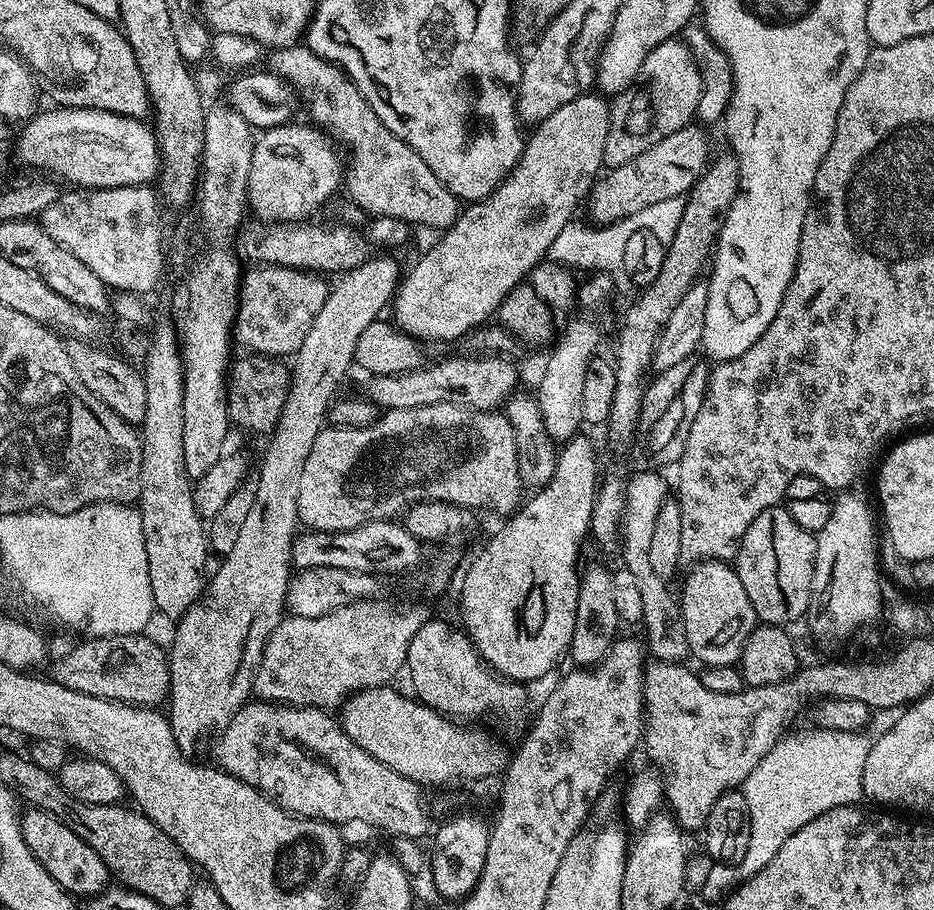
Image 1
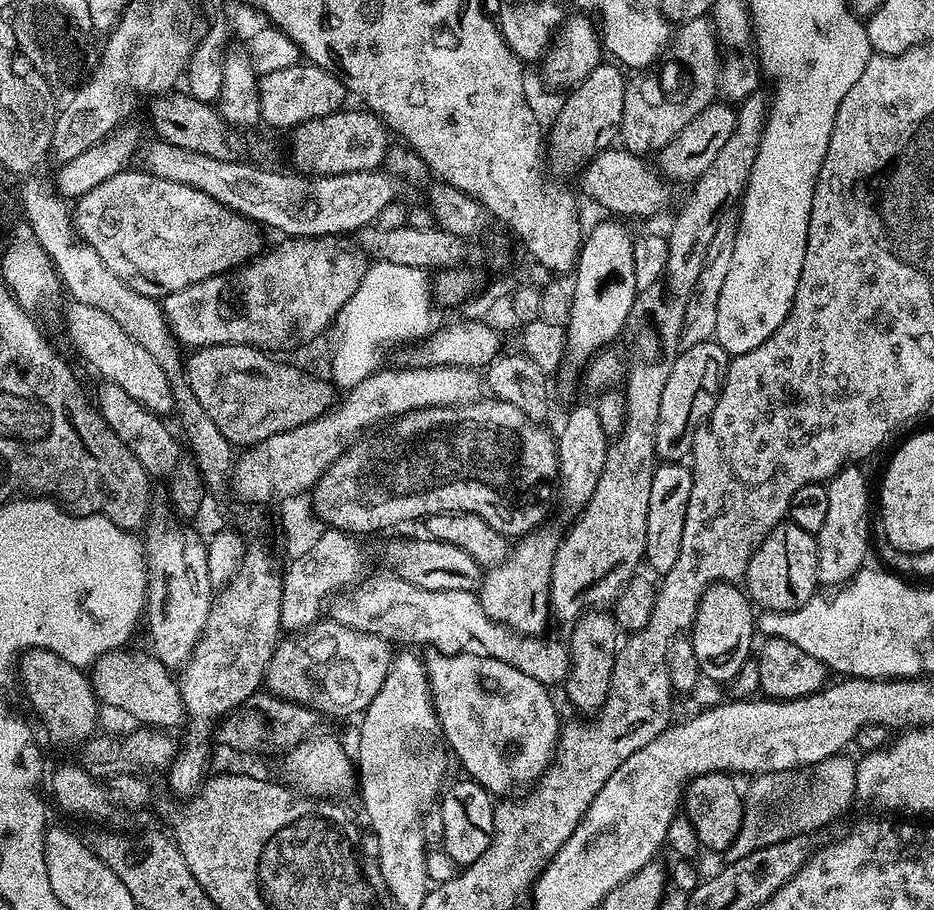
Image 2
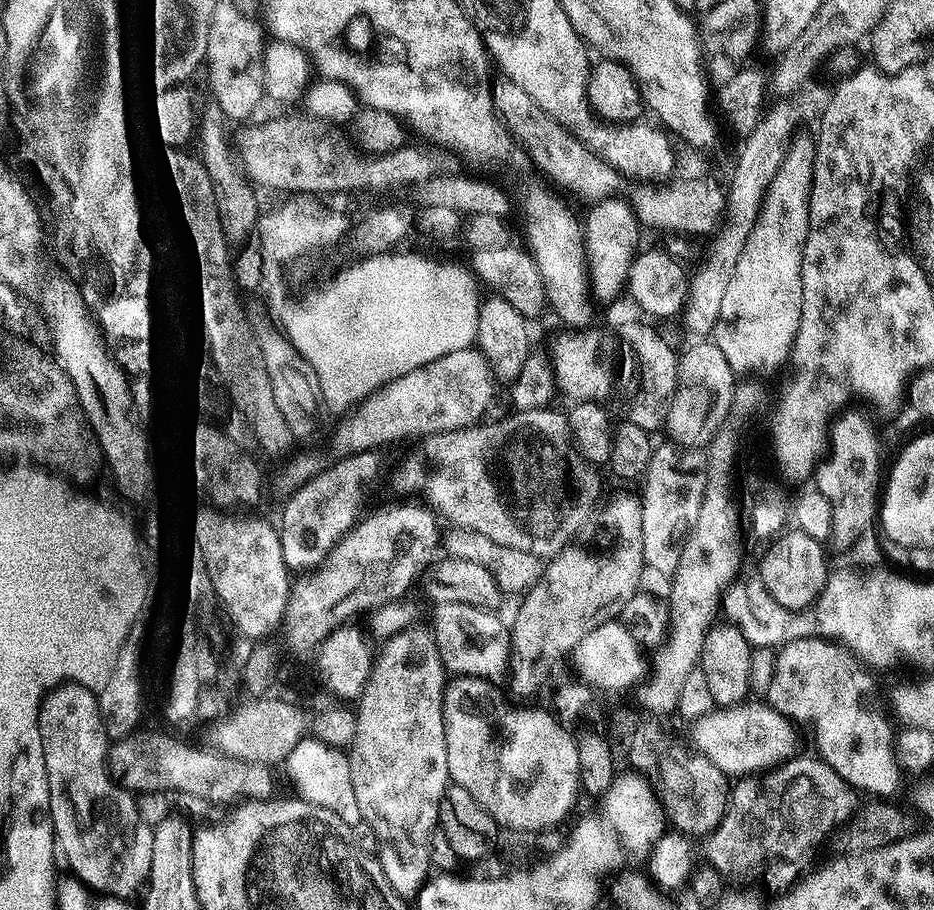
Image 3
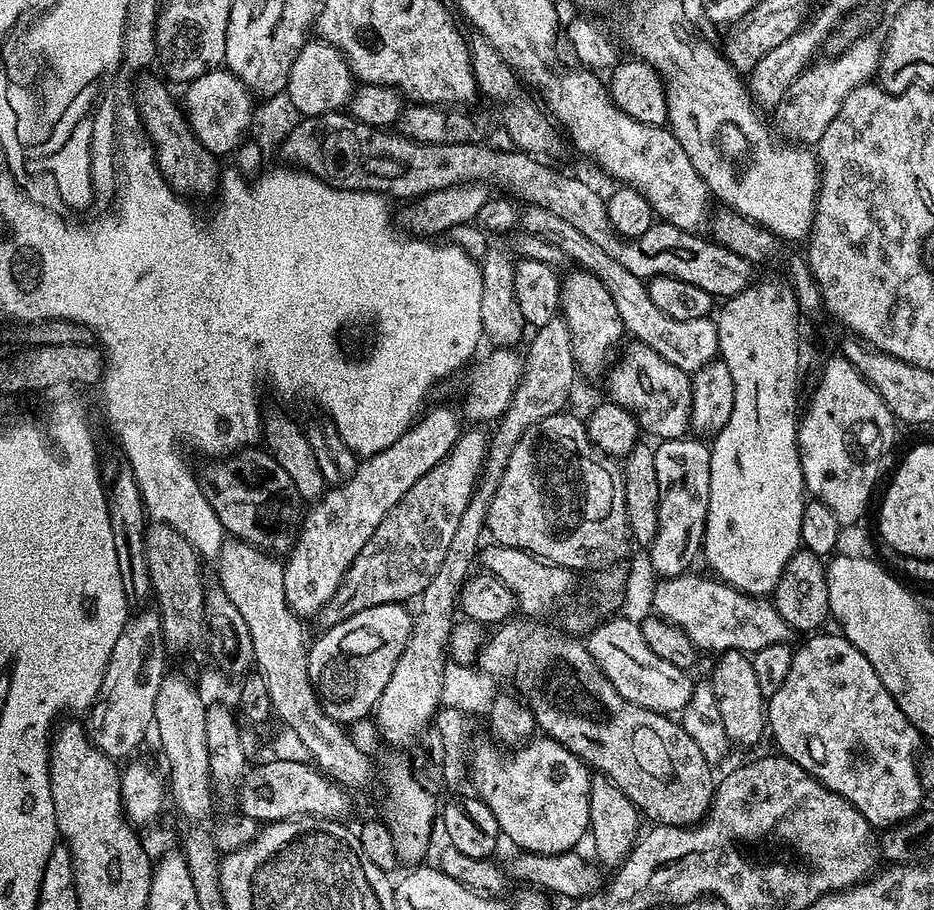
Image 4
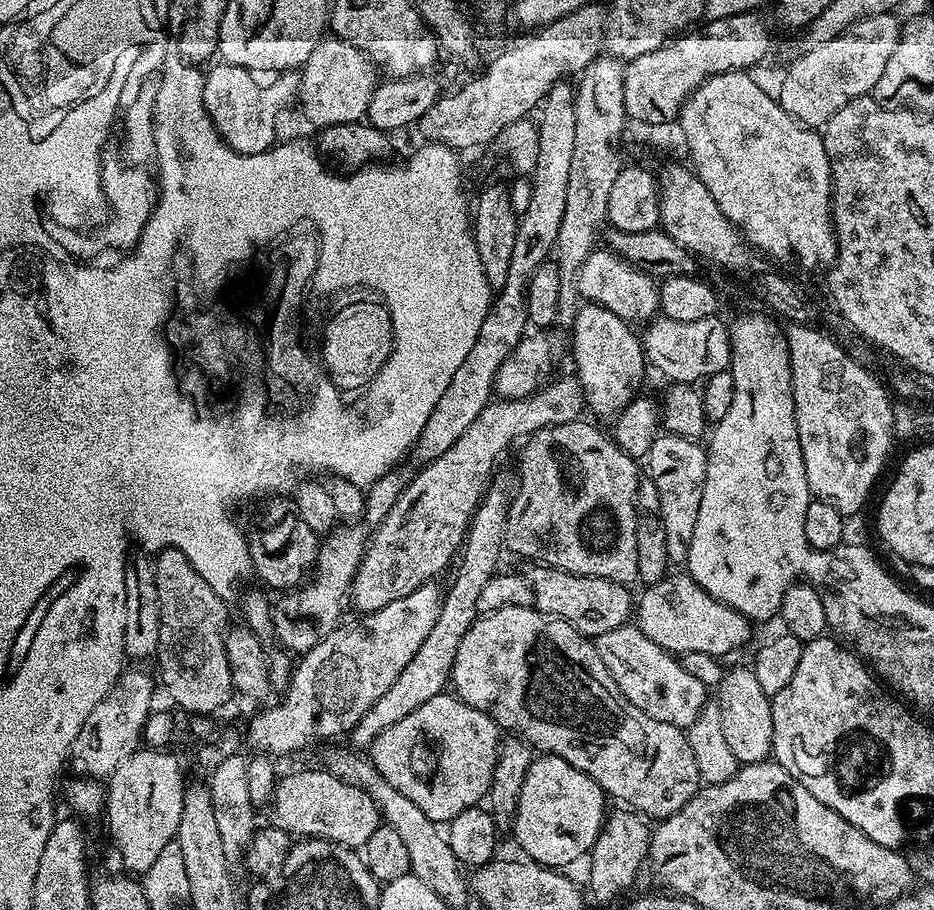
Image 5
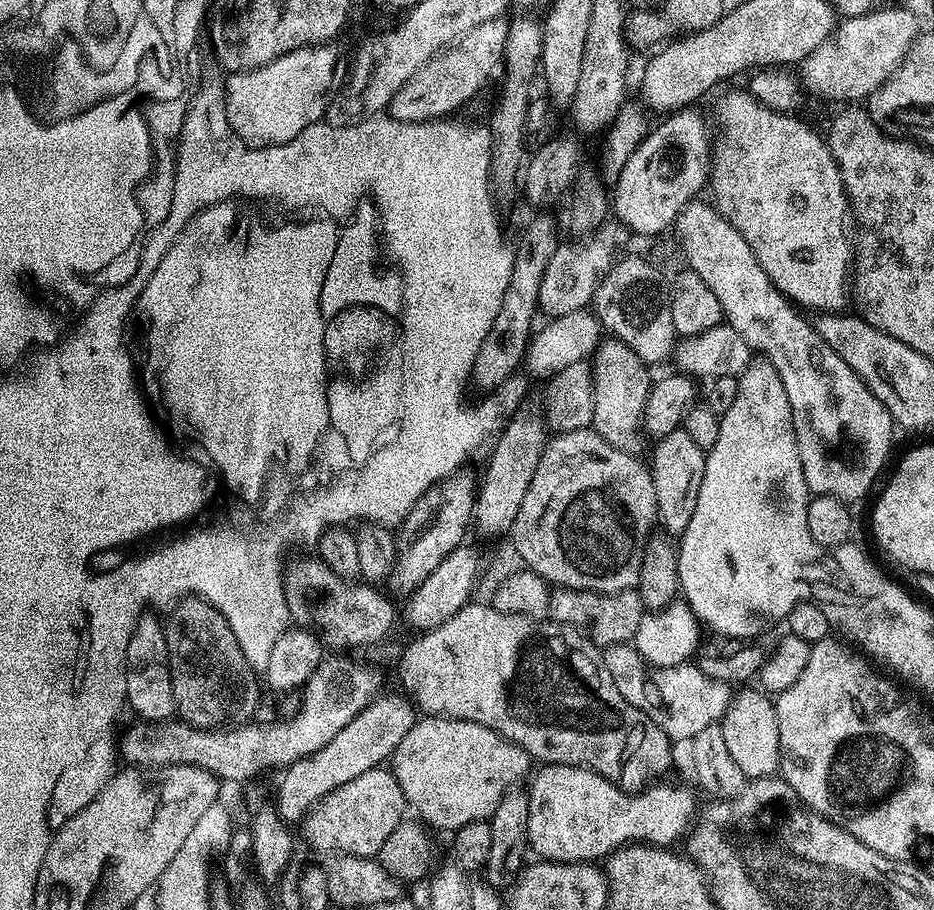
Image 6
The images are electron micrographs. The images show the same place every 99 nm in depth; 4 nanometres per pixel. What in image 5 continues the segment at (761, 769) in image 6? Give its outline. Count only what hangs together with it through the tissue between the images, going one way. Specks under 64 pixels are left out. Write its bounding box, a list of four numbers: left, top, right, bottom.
[718,667,774,764]

